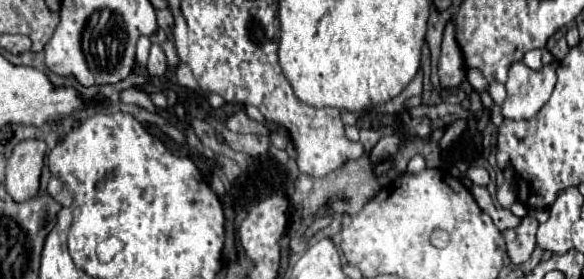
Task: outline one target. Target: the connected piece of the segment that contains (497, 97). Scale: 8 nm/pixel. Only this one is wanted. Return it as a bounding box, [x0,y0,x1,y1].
[488,81,506,105]

